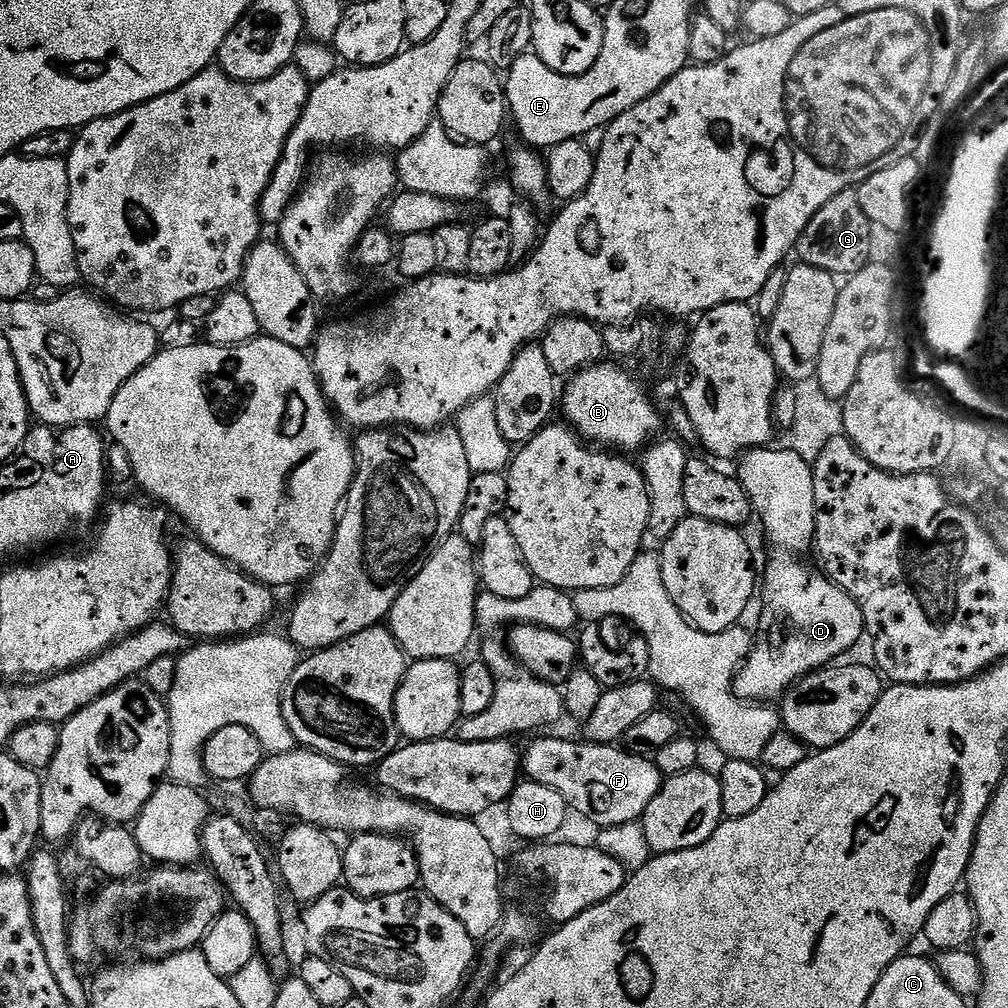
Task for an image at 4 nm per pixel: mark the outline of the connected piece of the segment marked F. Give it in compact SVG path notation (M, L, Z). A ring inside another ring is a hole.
M544 734L536 740L527 749L526 747L522 752L522 772L527 779L533 780L534 782L542 782L542 786L550 786L554 790L558 790L558 794L562 794L562 798L567 802L569 809L573 813L576 812L580 816L585 816L592 824L597 824L597 829L603 830L605 828L613 828L614 826L622 826L623 824L635 824L641 819L646 810L646 806L650 806L650 802L654 802L654 798L659 794L660 787L664 784L665 777L660 775L658 766L656 765L655 759L647 756L636 756L634 753L625 750L620 746L613 746L610 744L594 744L591 742L581 742L579 739L576 740L559 740L556 736L548 736L552 734Z

